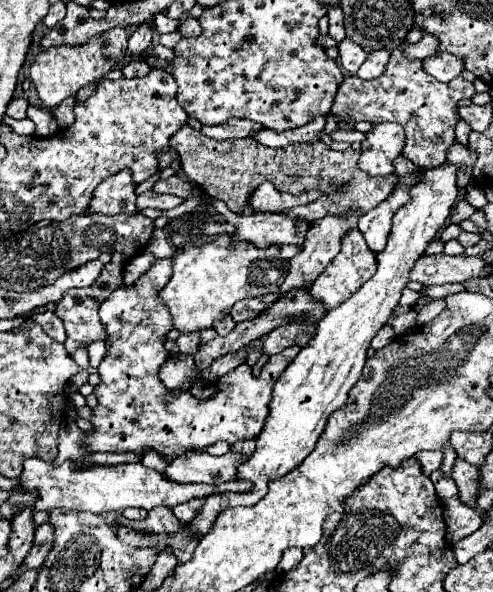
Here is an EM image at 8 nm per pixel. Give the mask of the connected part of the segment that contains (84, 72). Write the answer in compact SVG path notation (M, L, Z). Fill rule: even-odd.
M114 27L106 33L94 35L92 39L88 39L88 43L84 45L60 45L60 47L50 47L44 49L36 61L30 67L30 79L42 99L42 103L48 109L58 107L66 97L76 95L76 91L96 79L102 79L108 71L116 69L118 63L122 61L126 47L128 45L128 35L126 29Z

